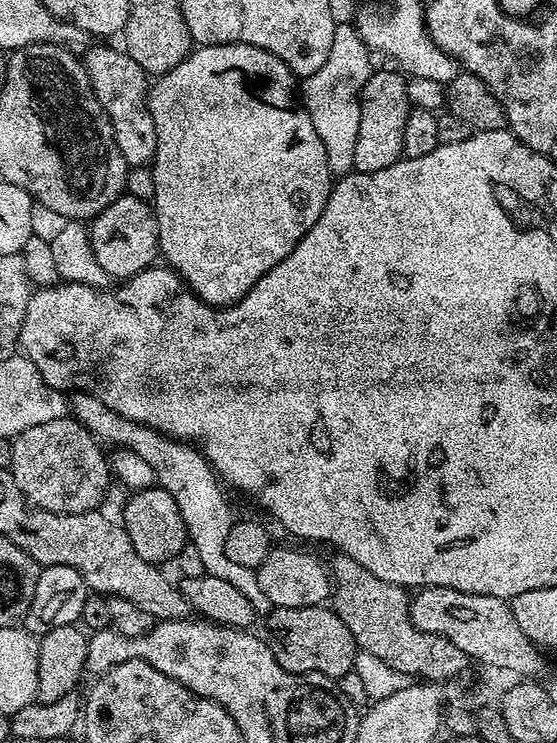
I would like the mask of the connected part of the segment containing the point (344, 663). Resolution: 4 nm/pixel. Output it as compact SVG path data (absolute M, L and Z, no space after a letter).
M317 606L314 608L273 608L271 614L266 617L268 633L266 639L278 666L282 666L288 672L295 672L298 676L319 674L341 678L353 671L356 666L357 646L350 630L346 630L346 622L338 618L338 614L328 606Z

